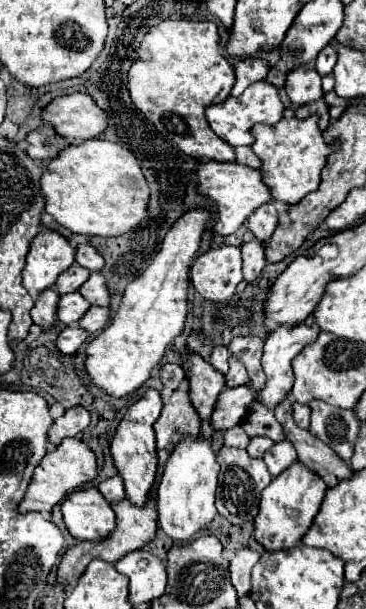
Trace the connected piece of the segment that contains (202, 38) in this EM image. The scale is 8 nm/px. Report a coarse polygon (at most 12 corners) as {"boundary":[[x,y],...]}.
{"boundary":[[163,20],[127,74],[157,132],[233,162],[205,108],[235,84],[209,20]]}

